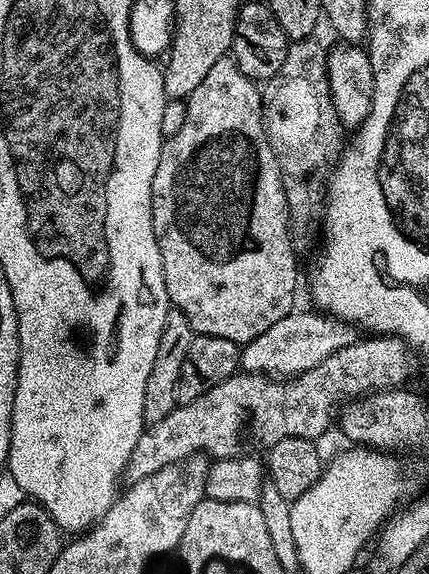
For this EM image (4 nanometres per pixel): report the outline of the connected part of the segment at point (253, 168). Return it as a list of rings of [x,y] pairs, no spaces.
[[[231,58],[215,62],[203,77],[203,82],[185,100],[187,116],[183,126],[174,136],[168,137],[161,145],[159,166],[155,166],[155,182],[151,186],[151,206],[153,207],[153,229],[159,242],[159,254],[163,258],[163,278],[167,286],[169,303],[179,309],[191,322],[198,336],[227,338],[239,346],[244,346],[258,338],[259,334],[274,326],[281,318],[294,311],[293,295],[297,292],[297,256],[293,253],[293,240],[289,222],[287,198],[284,196],[283,179],[280,177],[279,162],[272,153],[264,136],[261,121],[261,92],[258,85]]]

